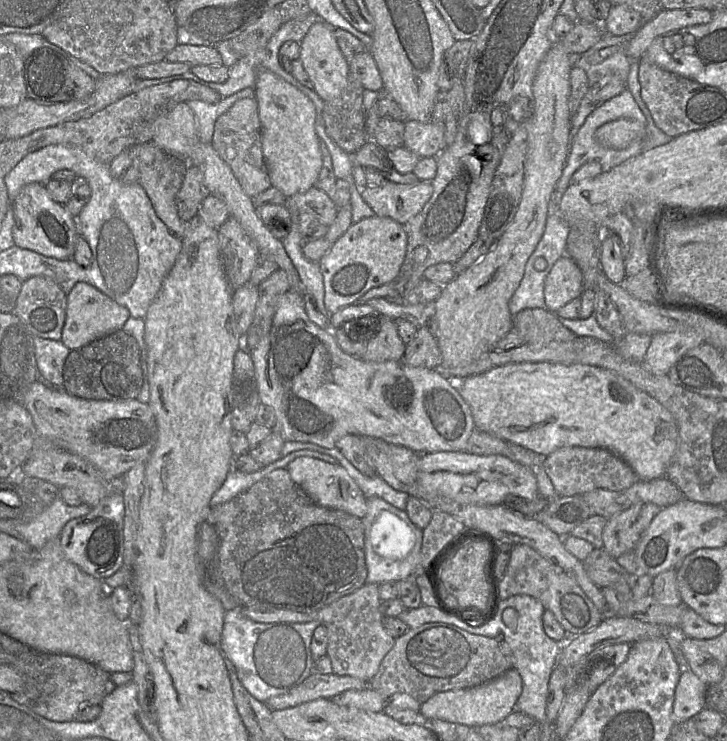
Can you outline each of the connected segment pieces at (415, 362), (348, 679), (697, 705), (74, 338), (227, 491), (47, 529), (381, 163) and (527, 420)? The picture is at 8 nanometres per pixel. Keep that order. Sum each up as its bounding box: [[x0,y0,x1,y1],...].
[[400,326,441,369],[266,671,369,710],[673,669,708,723],[61,282,130,350],[210,449,339,507],[16,495,91,549],[352,141,420,185],[456,362,678,481]]

